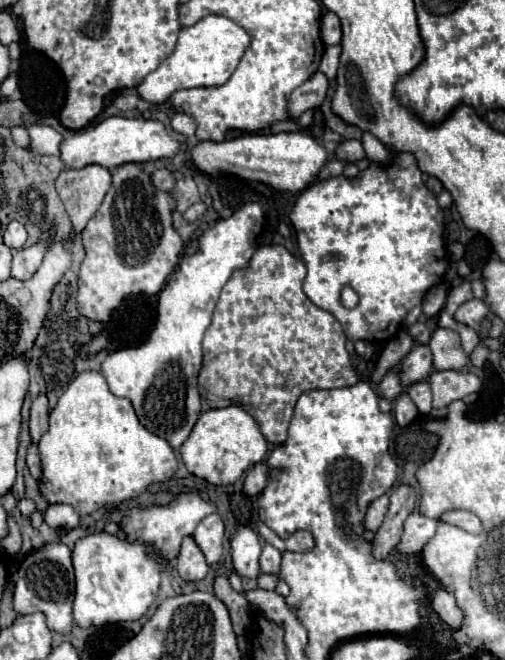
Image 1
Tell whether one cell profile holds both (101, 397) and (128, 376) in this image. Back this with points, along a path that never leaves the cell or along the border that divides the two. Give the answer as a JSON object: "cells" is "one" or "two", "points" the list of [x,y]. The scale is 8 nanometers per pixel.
{"cells":"two","points":[[99,369],[104,374],[110,391],[114,395],[129,399],[132,402],[138,421],[150,433],[161,437],[170,445]]}

